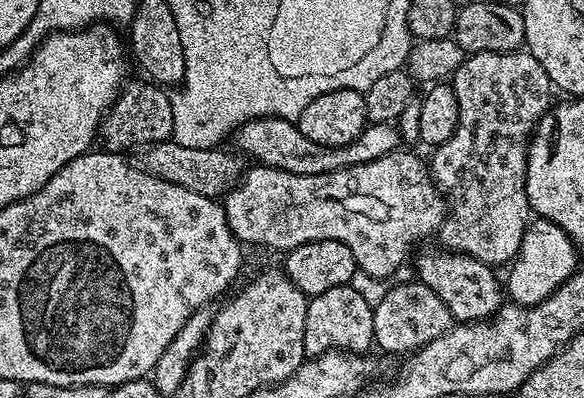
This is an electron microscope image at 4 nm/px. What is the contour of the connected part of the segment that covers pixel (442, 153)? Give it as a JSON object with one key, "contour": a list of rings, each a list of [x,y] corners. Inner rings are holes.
{"contour":[[[518,50],[516,52],[474,52],[466,55],[462,59],[460,66],[453,71],[451,83],[455,90],[455,102],[459,102],[459,124],[455,126],[455,134],[451,134],[451,138],[447,138],[447,142],[438,144],[432,149],[433,161],[429,164],[430,170],[433,171],[434,182],[441,187],[441,192],[445,195],[446,202],[449,203],[449,213],[446,216],[445,200],[441,197],[440,190],[433,185],[433,180],[429,177],[429,172],[425,169],[424,162],[413,153],[415,152],[413,150],[398,150],[387,154],[383,158],[375,158],[375,162],[363,162],[359,166],[351,166],[350,168],[324,172],[323,174],[291,174],[278,168],[253,166],[253,169],[250,172],[248,169],[241,179],[237,181],[237,185],[234,188],[230,188],[223,197],[223,207],[225,209],[225,217],[229,223],[229,229],[235,233],[242,245],[266,244],[269,248],[278,248],[278,253],[281,254],[288,252],[289,249],[295,246],[303,246],[303,242],[319,242],[320,240],[343,242],[343,246],[347,246],[347,250],[351,250],[351,254],[355,258],[360,271],[371,274],[375,278],[384,278],[384,276],[391,275],[399,265],[406,263],[410,259],[408,257],[409,251],[412,250],[413,243],[416,240],[421,240],[424,236],[431,235],[442,223],[440,247],[444,251],[450,254],[470,256],[490,266],[498,266],[497,264],[508,265],[513,257],[517,255],[519,246],[523,242],[525,227],[529,225],[531,219],[527,186],[525,185],[527,154],[529,153],[529,140],[533,137],[533,132],[537,129],[538,122],[545,117],[546,112],[551,107],[551,99],[549,100],[549,92],[551,93],[549,75],[547,70],[543,70],[543,66],[539,66],[537,59],[527,50]]]}

